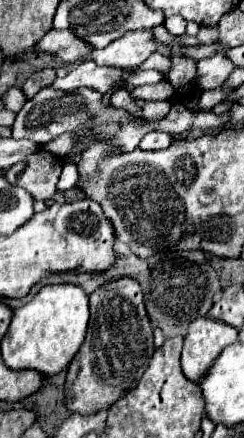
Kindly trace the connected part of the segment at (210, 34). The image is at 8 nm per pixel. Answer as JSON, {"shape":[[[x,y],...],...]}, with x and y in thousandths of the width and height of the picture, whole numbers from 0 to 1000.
{"shape":[[[820,66],[803,89],[820,103],[869,103],[893,94],[893,71],[885,66]]]}

